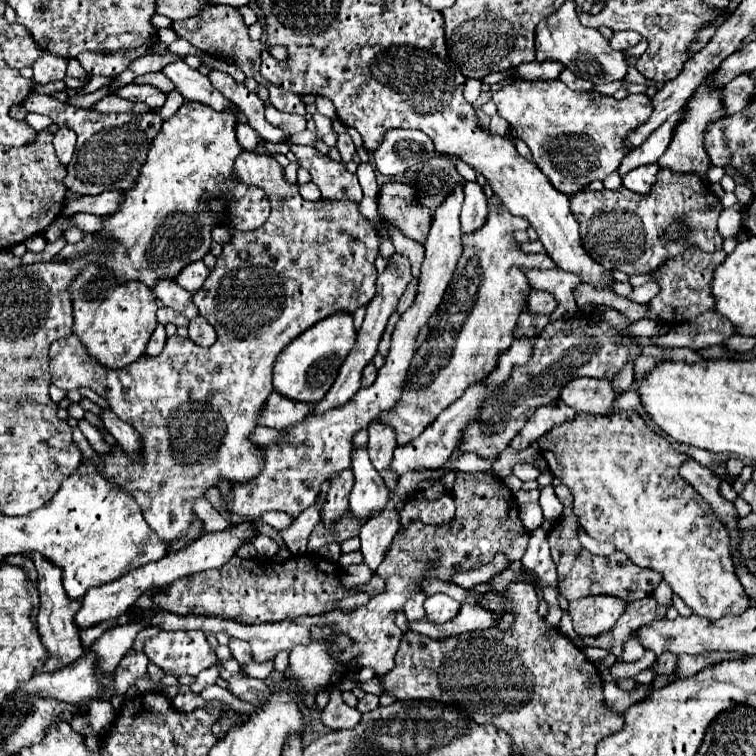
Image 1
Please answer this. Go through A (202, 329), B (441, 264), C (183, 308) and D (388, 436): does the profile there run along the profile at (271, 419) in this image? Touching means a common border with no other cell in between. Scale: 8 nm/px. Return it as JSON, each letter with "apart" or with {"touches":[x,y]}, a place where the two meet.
{"A":"apart","B":{"touches":[296,422]},"C":"apart","D":"apart"}

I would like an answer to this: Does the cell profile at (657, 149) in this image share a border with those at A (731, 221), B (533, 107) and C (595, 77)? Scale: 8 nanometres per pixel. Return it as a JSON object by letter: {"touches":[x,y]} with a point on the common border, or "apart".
{"A":"apart","B":{"touches":[623,158]},"C":"apart"}

